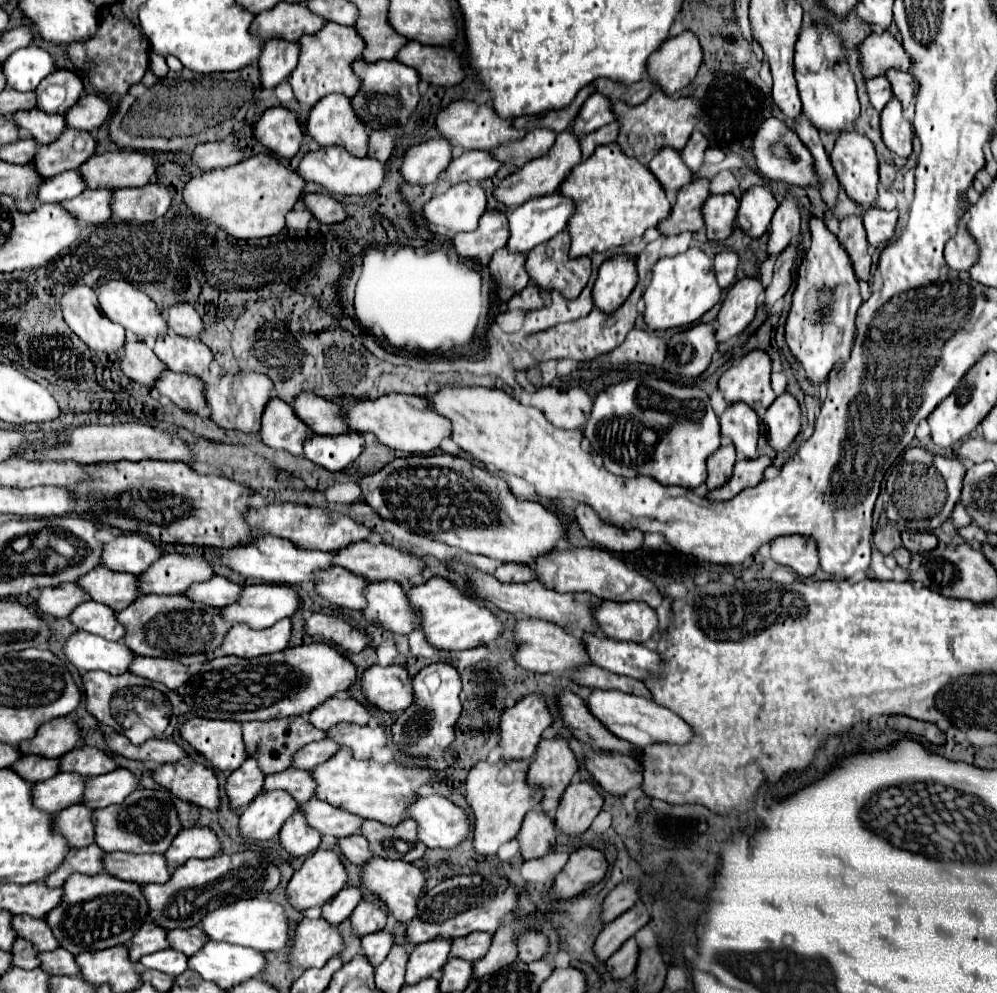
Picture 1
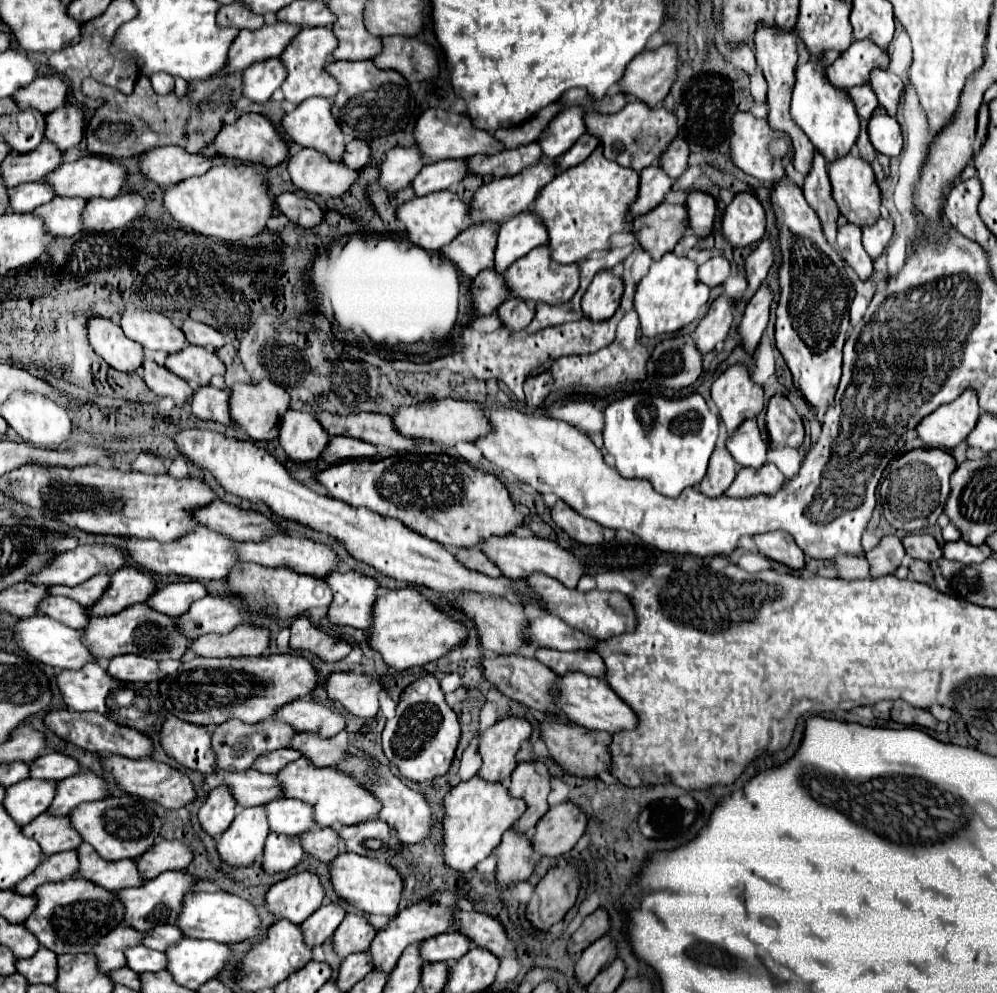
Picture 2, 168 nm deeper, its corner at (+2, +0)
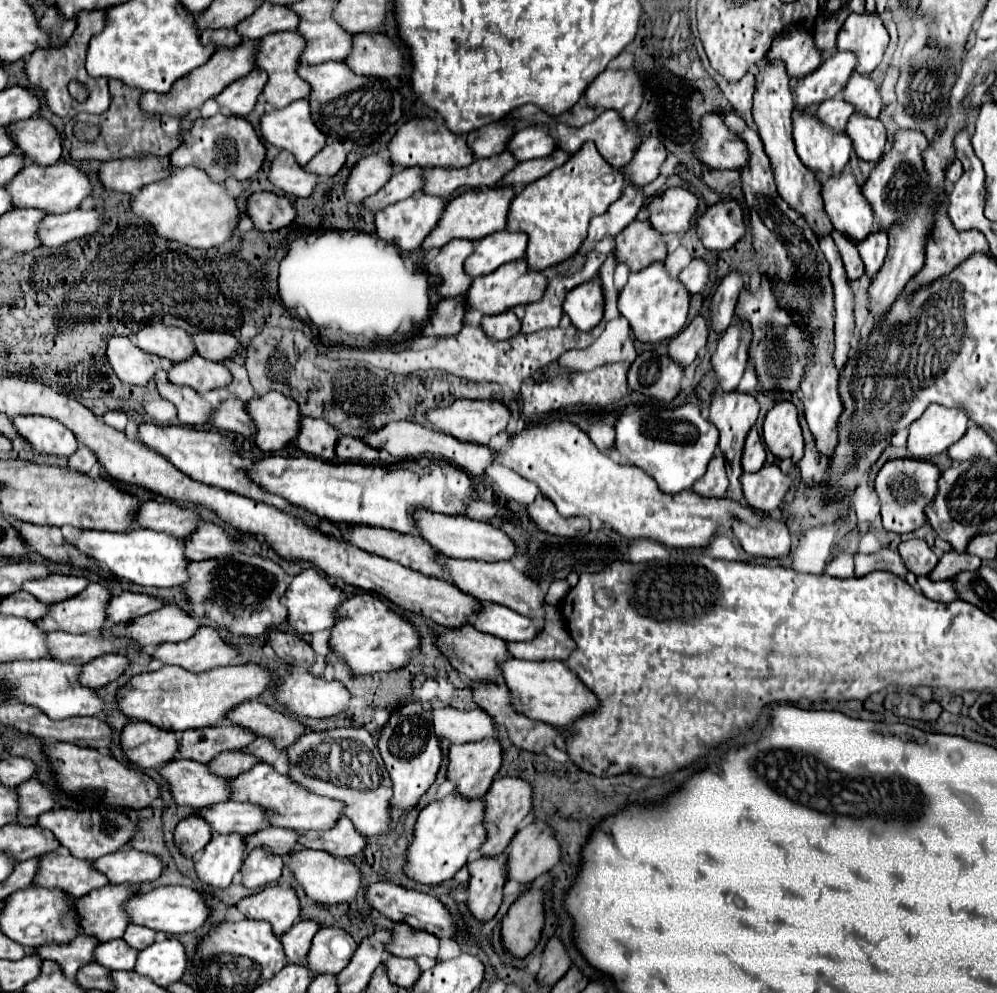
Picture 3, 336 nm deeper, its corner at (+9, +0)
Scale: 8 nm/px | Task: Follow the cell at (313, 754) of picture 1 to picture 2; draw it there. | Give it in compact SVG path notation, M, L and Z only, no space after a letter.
M276 749L274 753L266 753L266 757L258 757L258 765L254 765L254 769L260 773L278 773L278 769L298 757L300 753L294 749Z

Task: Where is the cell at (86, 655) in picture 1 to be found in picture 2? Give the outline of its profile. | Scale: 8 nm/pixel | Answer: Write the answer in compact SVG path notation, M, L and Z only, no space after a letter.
M34 615L34 617L18 619L12 625L12 635L14 635L16 645L18 645L20 651L24 651L34 661L44 663L44 665L50 665L50 667L58 667L58 669L80 669L86 663L94 661L94 657L84 647L82 639L80 639L80 633L76 629L70 629L70 627L66 627L66 625L54 621L52 617L46 617L46 615Z

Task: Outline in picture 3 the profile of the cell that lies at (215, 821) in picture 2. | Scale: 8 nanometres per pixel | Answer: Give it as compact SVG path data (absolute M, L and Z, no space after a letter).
M187 815L179 821L175 829L175 843L181 847L181 853L193 857L211 841L211 825L199 815Z

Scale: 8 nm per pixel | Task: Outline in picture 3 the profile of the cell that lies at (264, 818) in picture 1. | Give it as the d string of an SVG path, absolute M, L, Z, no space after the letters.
M229 833L229 835L213 835L207 843L203 855L195 863L197 875L203 883L215 887L231 885L233 877L241 871L243 859L247 855L245 835Z

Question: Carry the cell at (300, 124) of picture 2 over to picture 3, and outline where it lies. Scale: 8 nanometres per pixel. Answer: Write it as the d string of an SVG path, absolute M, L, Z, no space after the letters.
M307 99L265 113L261 117L261 135L267 143L295 153L301 165L307 165L325 147L325 135L317 129Z

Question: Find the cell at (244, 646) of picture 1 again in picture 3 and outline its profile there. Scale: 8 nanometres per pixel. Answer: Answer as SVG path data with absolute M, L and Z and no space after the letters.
M203 625L195 637L187 641L159 645L155 655L165 665L175 663L189 671L207 671L215 665L231 665L239 651L221 637L221 633L209 625Z

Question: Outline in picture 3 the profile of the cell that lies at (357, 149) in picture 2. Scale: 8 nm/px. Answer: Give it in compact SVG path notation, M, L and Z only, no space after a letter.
M333 141L333 143L325 145L325 149L321 149L321 153L315 155L307 163L305 169L311 173L317 173L321 177L333 177L345 165L345 159L347 159L347 151L345 151L343 143Z

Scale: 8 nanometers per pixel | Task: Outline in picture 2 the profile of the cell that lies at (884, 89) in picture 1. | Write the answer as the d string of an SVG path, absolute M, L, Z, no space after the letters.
M860 85L860 87L852 87L848 89L850 99L854 101L856 113L860 119L870 119L872 111L878 107L878 99L874 97L874 91L870 89L870 85Z

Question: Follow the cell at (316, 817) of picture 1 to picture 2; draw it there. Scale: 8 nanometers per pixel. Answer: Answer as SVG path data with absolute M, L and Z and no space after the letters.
M274 799L266 805L262 805L268 815L268 825L272 833L284 833L284 835L298 835L310 829L316 829L318 825L312 819L310 805L304 805L296 799Z

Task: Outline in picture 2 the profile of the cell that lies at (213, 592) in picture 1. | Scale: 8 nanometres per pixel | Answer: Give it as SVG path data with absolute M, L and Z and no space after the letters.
M198 581L168 583L168 585L156 589L156 591L150 595L148 601L146 601L146 605L148 605L150 609L158 611L158 613L168 615L168 617L178 617L178 615L186 613L186 609L188 609L194 601L206 597L206 593L208 593L206 587L204 587L202 583L198 583Z

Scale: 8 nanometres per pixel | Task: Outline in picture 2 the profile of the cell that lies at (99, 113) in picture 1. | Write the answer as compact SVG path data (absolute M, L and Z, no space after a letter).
M64 105L46 115L46 139L60 151L76 147L84 135L84 115L74 105Z

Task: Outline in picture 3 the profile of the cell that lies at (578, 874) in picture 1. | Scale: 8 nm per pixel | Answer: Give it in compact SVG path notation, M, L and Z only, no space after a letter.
M529 889L511 905L503 919L503 945L515 957L525 957L535 949L545 927L545 893L541 889Z

